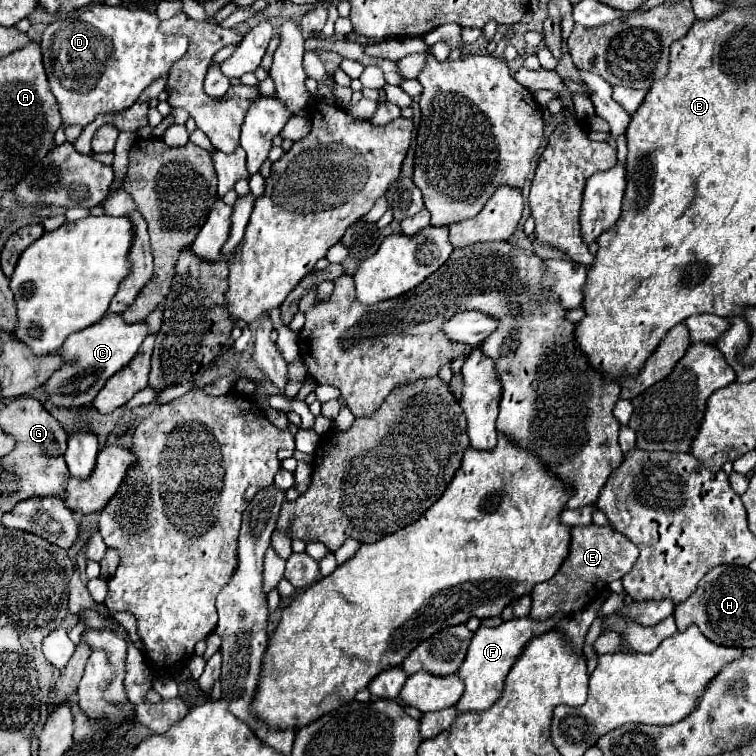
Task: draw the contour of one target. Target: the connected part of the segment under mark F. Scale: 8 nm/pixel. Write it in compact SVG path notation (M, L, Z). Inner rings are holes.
M558 615L552 619L546 619L546 621L534 621L530 617L524 617L524 619L504 621L498 627L480 627L474 633L472 643L468 647L468 655L458 669L458 675L462 677L466 689L464 689L464 695L460 697L460 701L456 703L456 709L460 713L488 709L500 697L506 675L512 669L512 665L518 661L518 657L522 655L528 641L552 631L556 627L556 623L558 623Z

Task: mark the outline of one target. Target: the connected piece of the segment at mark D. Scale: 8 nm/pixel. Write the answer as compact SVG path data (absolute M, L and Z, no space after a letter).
M96 5L86 11L76 13L76 21L56 21L46 27L42 35L42 57L44 69L52 87L54 97L60 105L60 115L64 125L88 125L96 119L96 115L104 113L120 113L126 107L134 105L140 93L156 79L168 77L170 67L178 61L186 49L188 39L182 35L166 35L162 33L160 19L150 11L130 11L126 7L108 7Z

